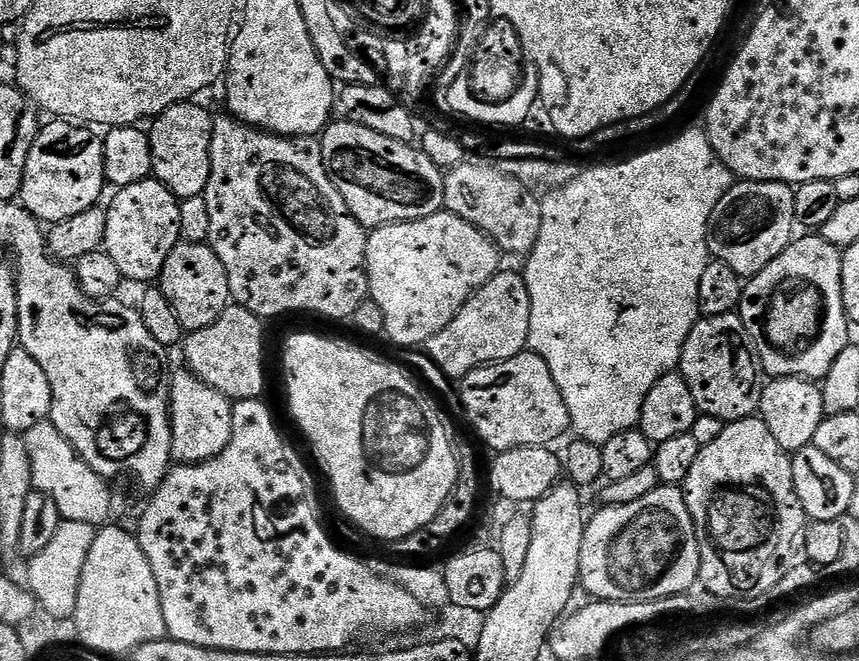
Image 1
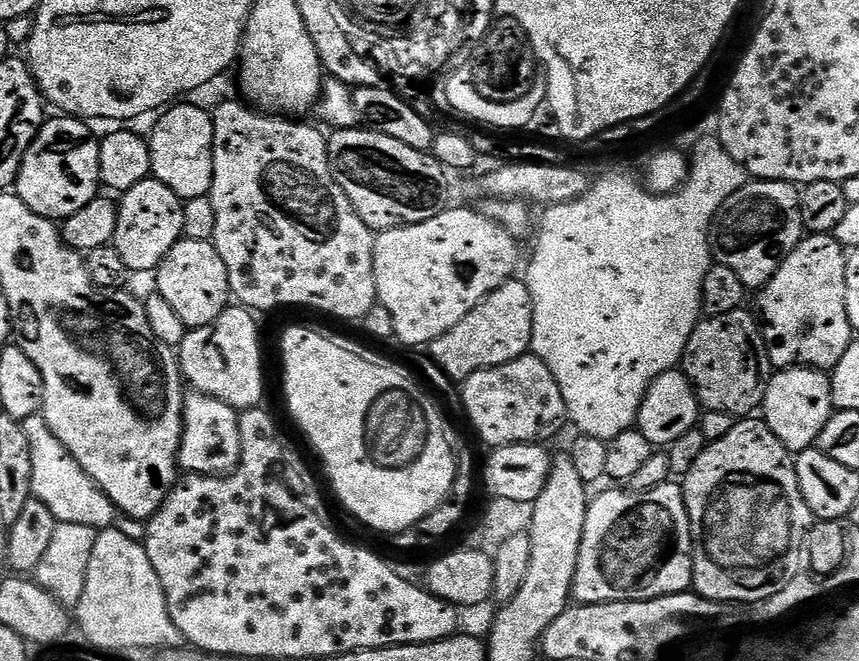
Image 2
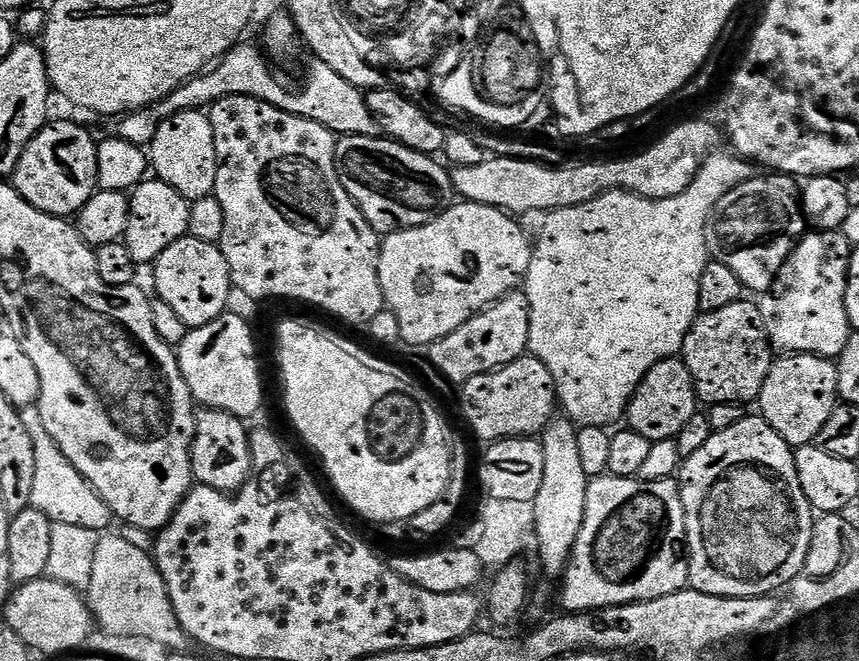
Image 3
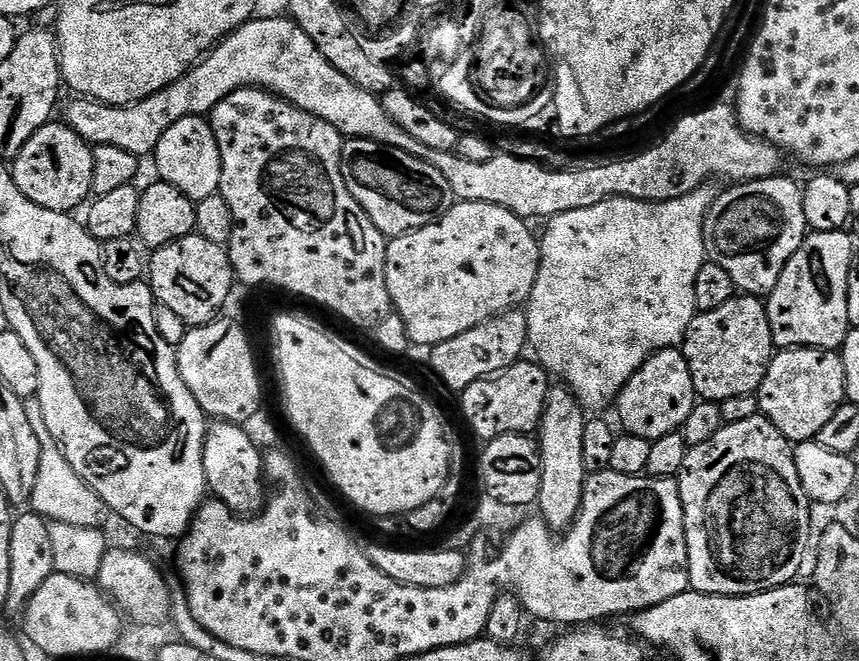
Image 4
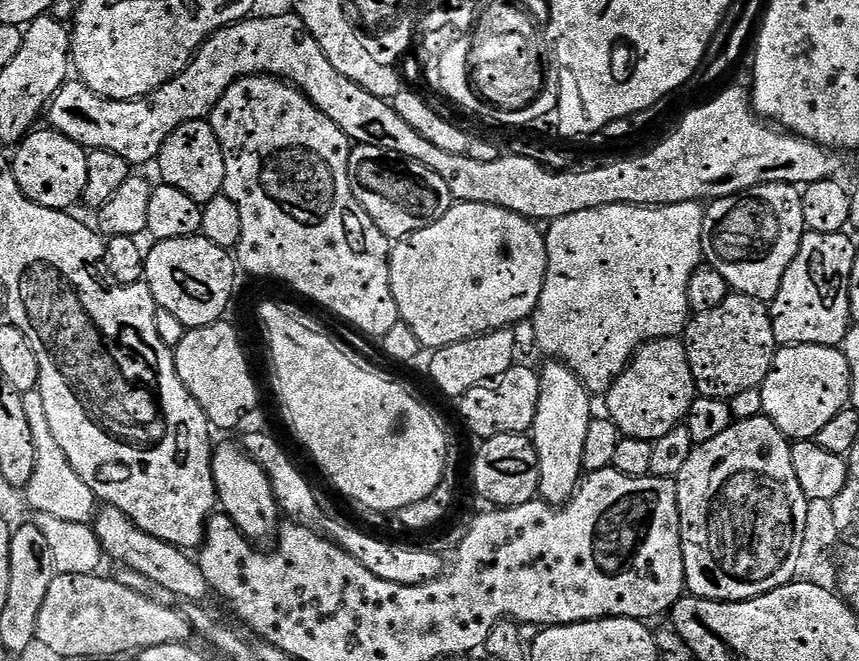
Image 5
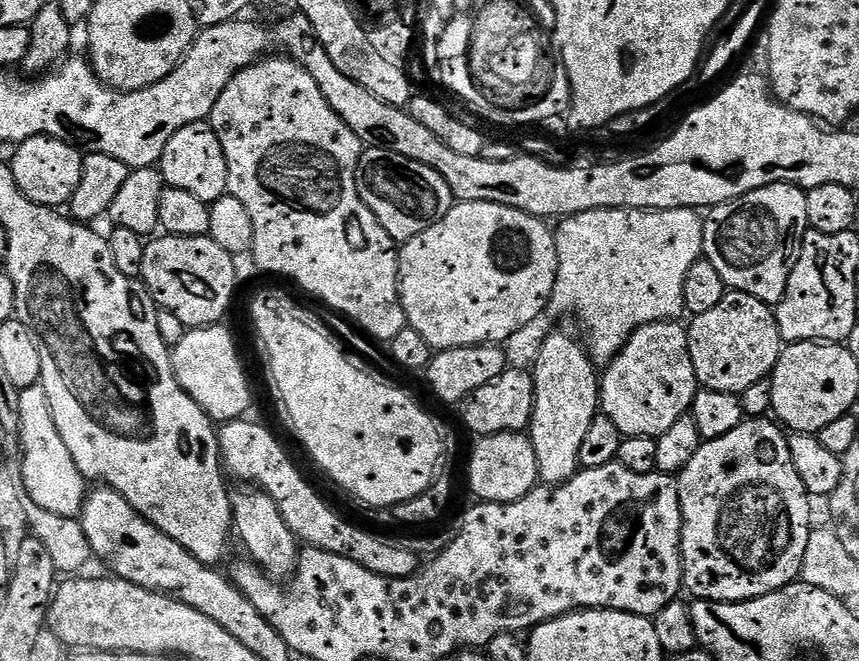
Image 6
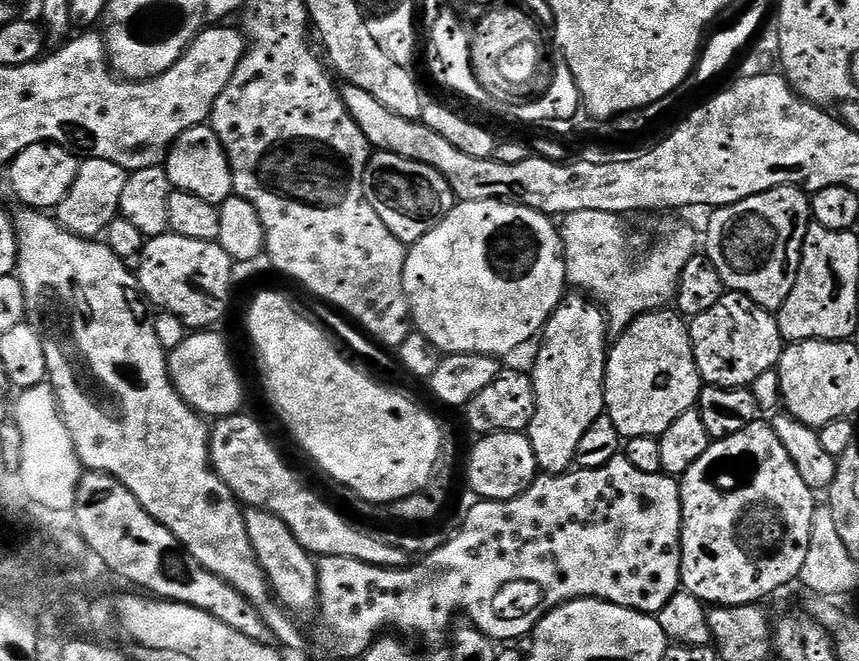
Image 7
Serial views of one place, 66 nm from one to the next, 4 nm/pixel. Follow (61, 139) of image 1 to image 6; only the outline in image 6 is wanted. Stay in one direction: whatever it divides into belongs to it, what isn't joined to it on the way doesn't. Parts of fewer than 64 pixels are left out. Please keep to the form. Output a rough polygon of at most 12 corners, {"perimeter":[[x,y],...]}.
{"perimeter":[[53,136],[10,156],[14,182],[43,208],[67,205],[84,156]]}

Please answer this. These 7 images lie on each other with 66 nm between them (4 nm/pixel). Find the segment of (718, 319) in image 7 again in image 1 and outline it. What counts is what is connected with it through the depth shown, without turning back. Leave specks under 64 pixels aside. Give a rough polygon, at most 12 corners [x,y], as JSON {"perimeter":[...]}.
{"perimeter":[[736,312],[696,321],[678,371],[697,413],[759,413],[766,380]]}

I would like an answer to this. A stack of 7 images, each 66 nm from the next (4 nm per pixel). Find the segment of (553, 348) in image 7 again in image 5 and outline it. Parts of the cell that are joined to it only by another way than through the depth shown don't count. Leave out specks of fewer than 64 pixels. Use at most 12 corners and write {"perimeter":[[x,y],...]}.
{"perimeter":[[563,362],[540,372],[530,439],[539,499],[580,487],[593,393]]}

